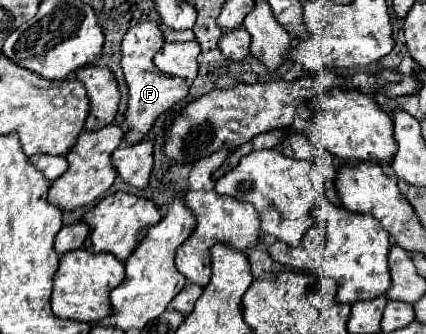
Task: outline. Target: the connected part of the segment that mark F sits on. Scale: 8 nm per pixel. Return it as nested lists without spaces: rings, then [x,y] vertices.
[[[139,23],[135,27],[131,27],[121,43],[121,67],[125,73],[125,81],[129,87],[129,99],[127,99],[127,111],[123,117],[123,123],[127,125],[127,133],[125,133],[125,141],[135,145],[137,141],[141,141],[147,131],[151,129],[151,125],[155,123],[155,119],[159,115],[163,115],[165,111],[169,111],[175,103],[179,103],[181,99],[185,99],[189,87],[185,83],[185,79],[181,77],[173,77],[173,75],[163,75],[155,65],[153,65],[153,55],[163,47],[163,33],[159,29],[157,23]]]

